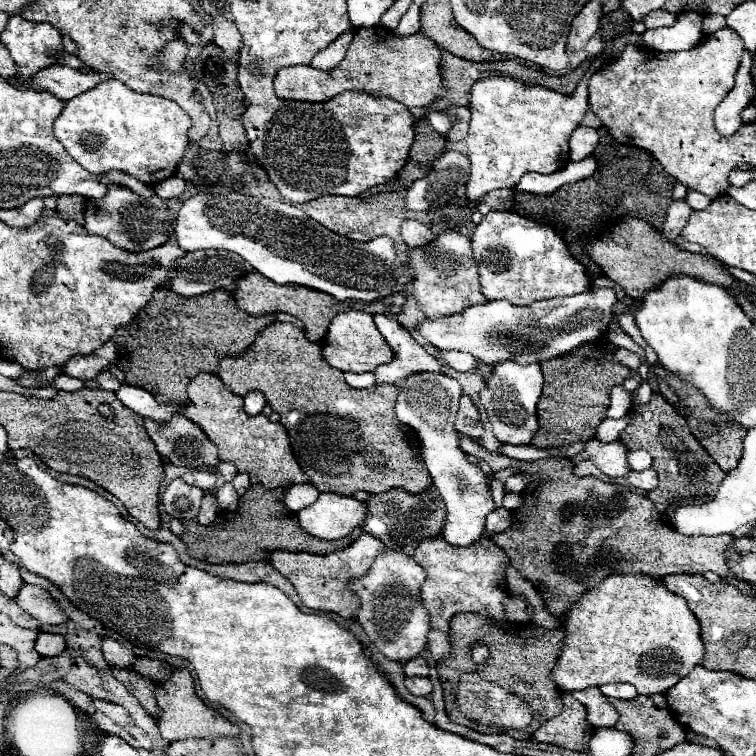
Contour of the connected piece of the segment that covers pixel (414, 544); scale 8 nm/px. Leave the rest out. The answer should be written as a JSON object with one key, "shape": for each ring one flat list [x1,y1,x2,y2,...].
{"shape":[[434,486,428,488,428,492,422,492,420,496,412,496,404,492,402,488,394,488,384,494,372,496,366,504,368,504,368,516,362,528,368,534,380,538,386,548,408,554,408,556,412,556,412,552,418,548,422,540,438,536,442,532,444,518,446,518,446,506]]}

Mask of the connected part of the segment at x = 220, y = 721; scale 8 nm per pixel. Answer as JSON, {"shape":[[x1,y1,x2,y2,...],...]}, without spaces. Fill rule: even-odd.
{"shape":[[174,670,172,678,156,686,156,702,162,708,158,728,166,740,186,740,186,738,220,738,220,736,238,736,240,728,230,724,226,718,216,714,206,706,194,692,194,680,188,670]]}

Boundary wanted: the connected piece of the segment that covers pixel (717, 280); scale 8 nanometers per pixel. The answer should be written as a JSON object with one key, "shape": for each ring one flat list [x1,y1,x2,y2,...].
{"shape":[[622,216,622,220,618,220,608,232,602,232,600,238,596,238,594,242,584,240,584,248,588,256,600,266,602,274,614,280,616,284,620,284,624,292,636,300,640,300,640,296,648,288,662,284,672,274,696,276,704,282,712,282,724,288,730,288,732,284,736,284,736,280,728,274,728,270,722,264,718,264,716,260,704,258,702,254,680,250,674,242,666,240,650,224,634,216]]}

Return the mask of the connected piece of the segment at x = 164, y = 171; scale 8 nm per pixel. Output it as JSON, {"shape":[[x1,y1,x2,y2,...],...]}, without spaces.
{"shape":[[106,80,96,88,66,102,66,108,54,122,54,136,70,152,70,156,88,172,104,174,110,170,118,170,134,176,142,184,154,186,176,174,176,168,186,152,186,144,188,144,186,132,190,126,192,126,190,116,176,102,156,94,136,92,126,84,122,84,120,80]]}

